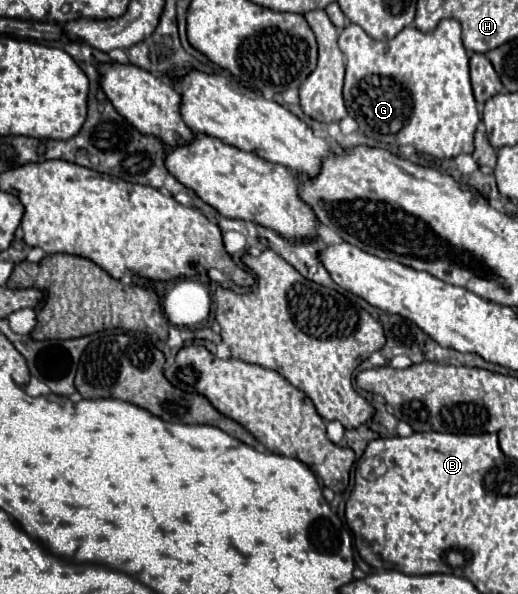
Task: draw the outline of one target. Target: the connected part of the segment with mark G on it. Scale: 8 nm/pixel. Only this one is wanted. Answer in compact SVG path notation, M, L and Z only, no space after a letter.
M442 20L434 32L420 32L416 26L406 26L392 40L374 40L360 26L348 24L338 38L338 46L346 56L344 102L348 114L358 122L360 134L366 138L396 146L408 144L418 152L434 158L456 158L458 154L474 152L474 132L481 121L472 96L468 54L462 44L462 28L456 20Z

